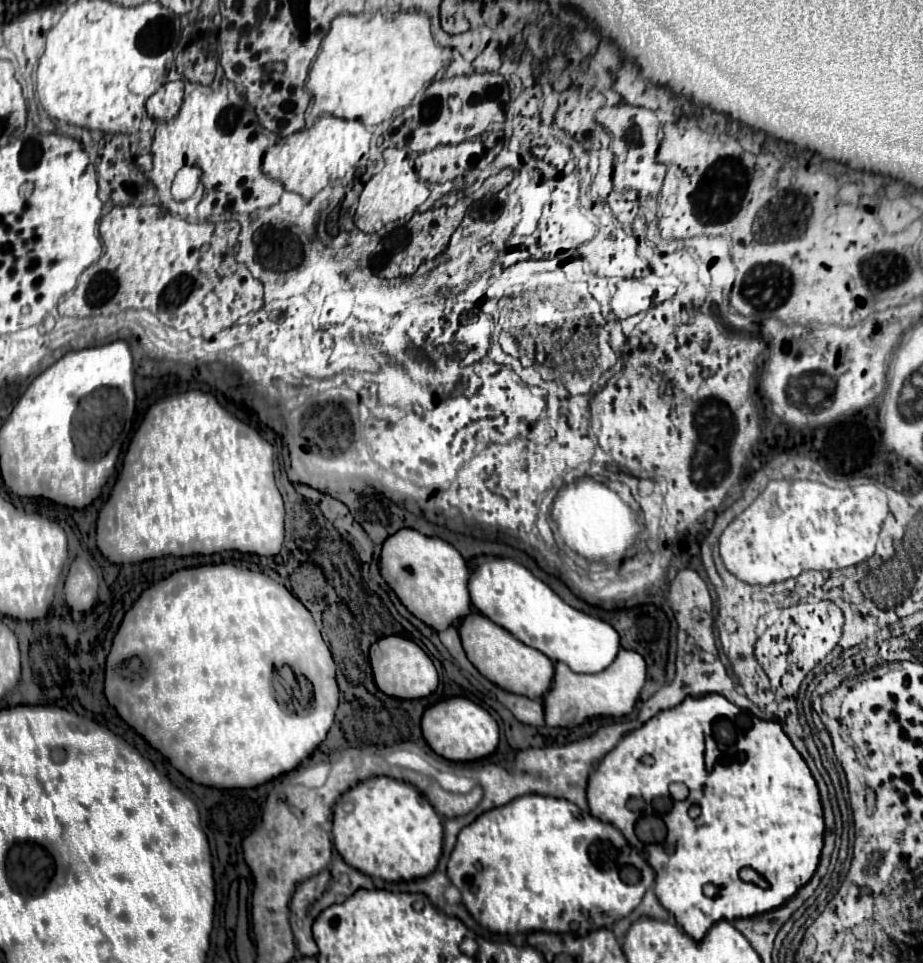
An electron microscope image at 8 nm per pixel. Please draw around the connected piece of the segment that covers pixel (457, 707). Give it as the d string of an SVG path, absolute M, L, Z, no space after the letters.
M456 696L430 706L422 714L422 736L438 756L452 762L468 762L492 754L498 746L500 734L496 720L482 706L474 704L468 698Z

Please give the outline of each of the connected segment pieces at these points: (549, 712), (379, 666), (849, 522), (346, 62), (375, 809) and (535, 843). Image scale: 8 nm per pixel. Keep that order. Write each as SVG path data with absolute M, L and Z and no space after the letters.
M620 648L616 660L606 670L602 670L598 674L574 674L564 662L556 662L554 664L552 686L542 696L542 700L544 700L544 722L548 726L570 728L570 726L582 724L586 718L596 716L596 714L602 714L602 716L626 716L634 708L634 704L638 700L638 694L640 694L640 690L644 686L644 680L646 680L646 664L644 664L644 658L638 652L634 652L634 650Z
M386 636L376 640L370 646L370 666L372 666L376 686L384 694L390 694L396 698L406 698L406 700L424 698L432 694L438 686L438 672L432 660L428 658L428 654L418 644L402 636Z
M772 480L722 532L720 556L728 572L748 584L774 584L806 570L856 566L874 554L886 514L886 494L874 484L830 488L812 480Z
M398 10L398 12L394 12L394 16L392 16L392 18L386 18L382 12L340 14L340 16L336 16L336 18L332 20L330 30L328 30L328 34L324 36L324 40L322 40L322 44L320 44L320 50L318 50L318 54L316 54L316 58L314 58L312 66L310 66L310 72L308 72L306 88L308 88L308 92L310 92L310 94L312 94L312 98L314 98L314 104L312 104L312 112L310 112L310 114L312 114L314 118L316 118L316 116L322 116L322 114L334 114L334 116L338 116L338 118L352 118L352 120L360 120L360 122L362 122L362 124L366 124L366 126L380 124L380 122L388 120L388 118L392 116L392 112L394 112L394 110L408 106L408 104L410 104L410 100L416 96L416 92L418 92L420 88L424 88L424 84L432 82L432 80L434 80L434 76L438 74L438 70L442 70L442 68L444 68L442 48L434 42L432 32L430 32L430 18L428 18L424 12L420 12L420 10L408 10L408 12Z
M388 776L358 782L334 804L332 836L338 854L352 868L386 882L424 878L442 852L442 818L410 784Z
M524 794L480 814L458 834L448 860L448 878L462 892L464 906L474 920L490 932L544 930L586 936L590 930L628 916L654 884L656 874L640 854L634 854L634 848L612 824L594 818L564 798Z

